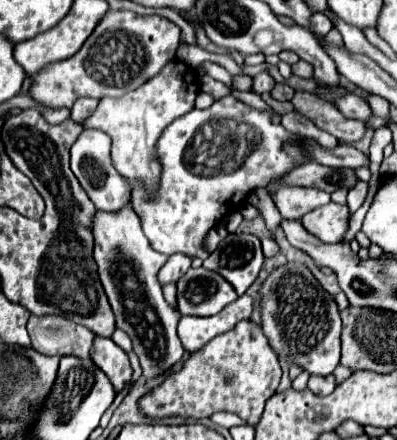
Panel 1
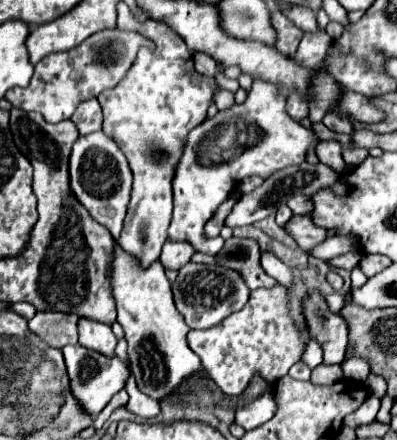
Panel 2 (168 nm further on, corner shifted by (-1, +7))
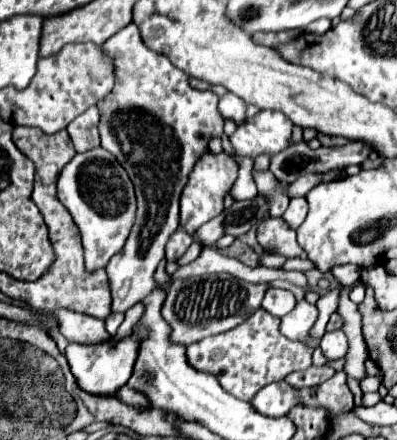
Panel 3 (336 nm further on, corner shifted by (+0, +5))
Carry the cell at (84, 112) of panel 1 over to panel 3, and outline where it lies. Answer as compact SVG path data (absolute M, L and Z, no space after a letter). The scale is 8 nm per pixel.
M89 107L85 113L81 113L79 117L75 117L69 125L69 137L75 143L77 151L89 151L91 147L99 145L99 109L97 107Z

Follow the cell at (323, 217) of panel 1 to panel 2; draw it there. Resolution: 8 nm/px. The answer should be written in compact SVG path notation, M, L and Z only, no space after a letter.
M294 215L284 229L298 243L298 247L304 249L304 251L316 247L318 243L322 243L326 239L326 231L318 229L312 223L310 215L304 215L304 217L302 215Z

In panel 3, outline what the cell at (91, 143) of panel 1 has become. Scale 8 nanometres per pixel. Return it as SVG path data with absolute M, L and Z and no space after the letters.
M103 147L77 153L59 173L57 197L69 209L81 231L87 271L105 267L111 255L127 241L135 219L135 193L127 171L119 165L117 157Z

